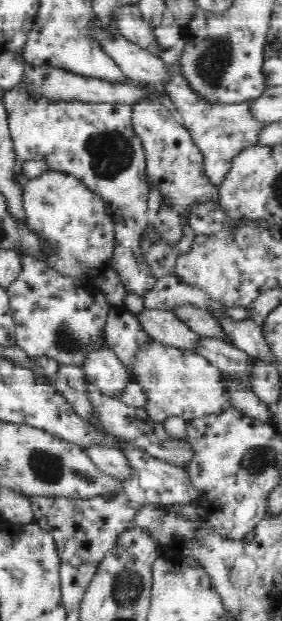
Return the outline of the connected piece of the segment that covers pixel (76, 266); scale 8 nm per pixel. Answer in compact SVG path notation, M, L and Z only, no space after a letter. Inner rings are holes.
M47 172L37 181L26 182L23 204L27 227L45 249L45 263L51 270L74 281L94 281L95 274L114 254L114 223L105 212L99 195L85 189L79 180Z

